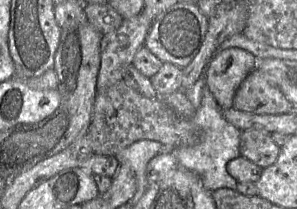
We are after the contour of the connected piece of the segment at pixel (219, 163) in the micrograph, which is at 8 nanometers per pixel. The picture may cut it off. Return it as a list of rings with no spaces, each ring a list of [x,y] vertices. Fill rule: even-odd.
[[[201,77],[189,90],[186,96],[196,108],[194,116],[189,119],[202,131],[201,141],[190,147],[180,147],[174,149],[172,153],[178,159],[178,163],[198,174],[203,186],[213,192],[217,189],[235,189],[238,182],[227,172],[227,163],[240,156],[240,131],[237,127],[230,124],[224,117],[226,110],[221,110],[210,93],[204,89],[204,77]]]

